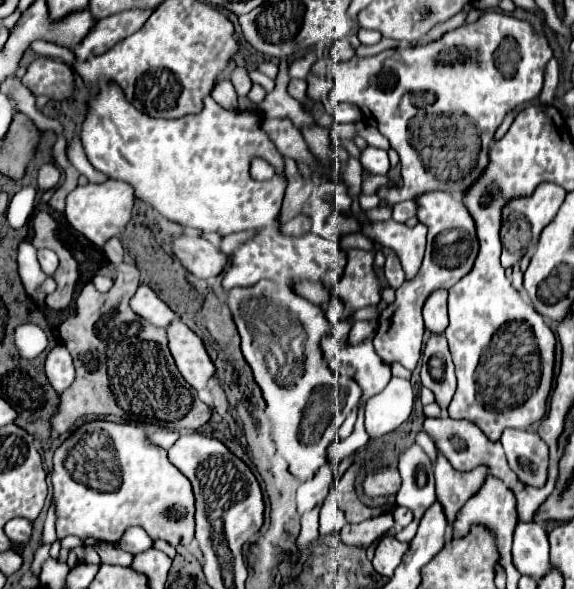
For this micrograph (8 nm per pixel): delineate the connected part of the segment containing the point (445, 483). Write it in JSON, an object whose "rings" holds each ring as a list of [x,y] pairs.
{"rings":[[[436,455],[434,465],[436,475],[436,499],[442,503],[448,523],[454,521],[460,507],[482,487],[484,477],[488,475],[486,467],[476,467],[468,473],[460,473],[444,459],[444,455]]]}

